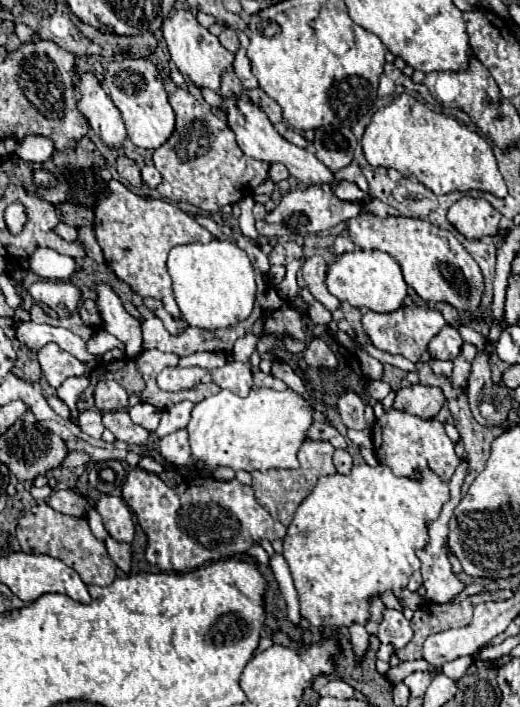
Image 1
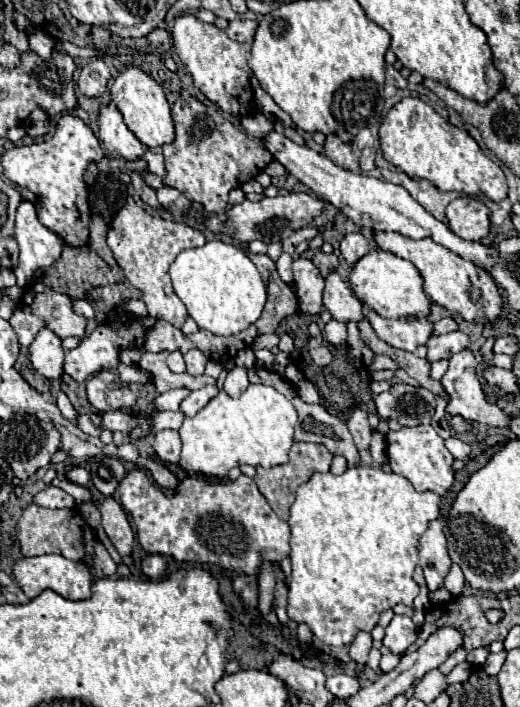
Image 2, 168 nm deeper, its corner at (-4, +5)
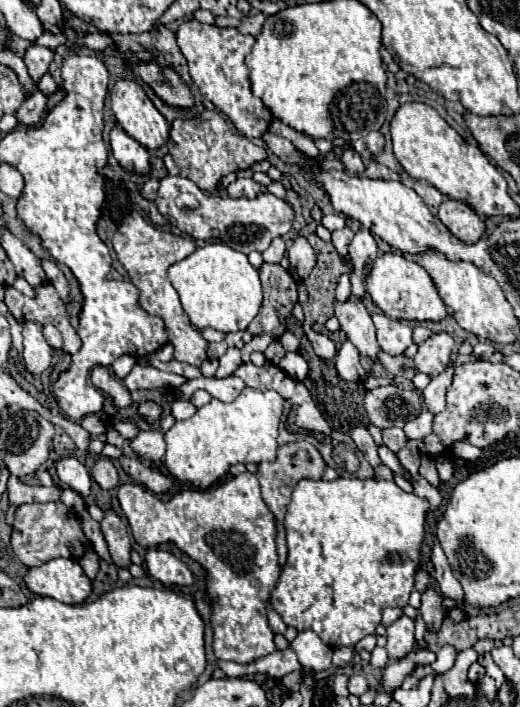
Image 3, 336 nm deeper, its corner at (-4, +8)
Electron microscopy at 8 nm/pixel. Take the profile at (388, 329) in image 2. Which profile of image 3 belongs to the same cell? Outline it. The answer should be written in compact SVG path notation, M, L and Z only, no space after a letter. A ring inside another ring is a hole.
M372 315L374 317L374 327L376 327L376 339L382 351L388 355L402 355L406 347L412 345L412 327L398 321L390 319L386 315Z

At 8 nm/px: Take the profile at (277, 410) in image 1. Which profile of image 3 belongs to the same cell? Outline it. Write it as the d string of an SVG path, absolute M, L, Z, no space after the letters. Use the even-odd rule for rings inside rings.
M246 387L236 401L222 403L212 399L208 405L200 407L194 417L186 421L176 421L166 433L166 455L164 471L180 483L192 483L194 487L206 489L218 479L222 479L230 465L236 463L262 463L276 459L276 437L284 399L276 391L252 391Z

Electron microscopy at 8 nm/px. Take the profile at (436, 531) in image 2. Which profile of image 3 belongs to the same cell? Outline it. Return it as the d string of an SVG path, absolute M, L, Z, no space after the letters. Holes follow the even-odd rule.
M430 587L428 591L422 593L422 605L418 607L420 617L426 623L426 631L434 633L440 629L442 621L444 621L444 613L442 613L442 597L434 591L434 587Z

